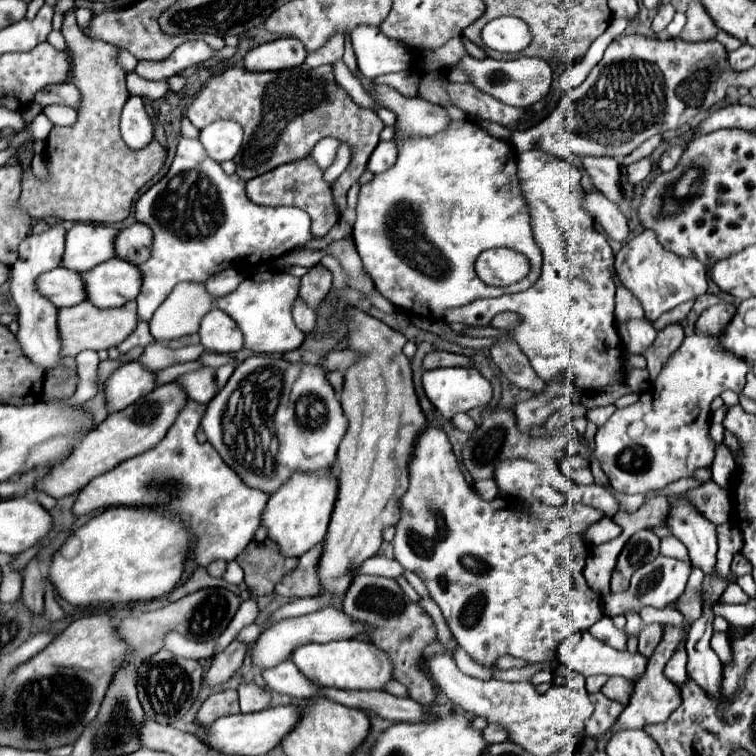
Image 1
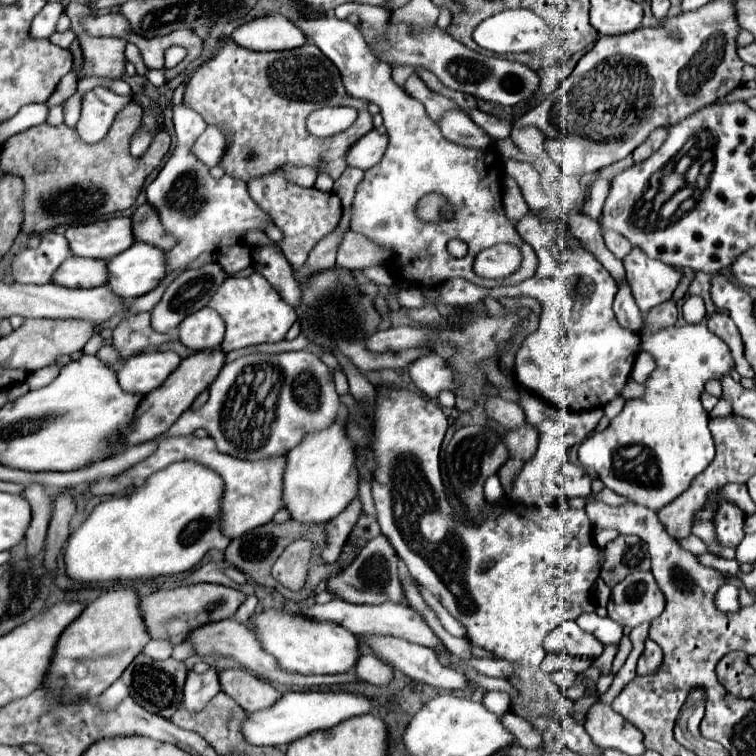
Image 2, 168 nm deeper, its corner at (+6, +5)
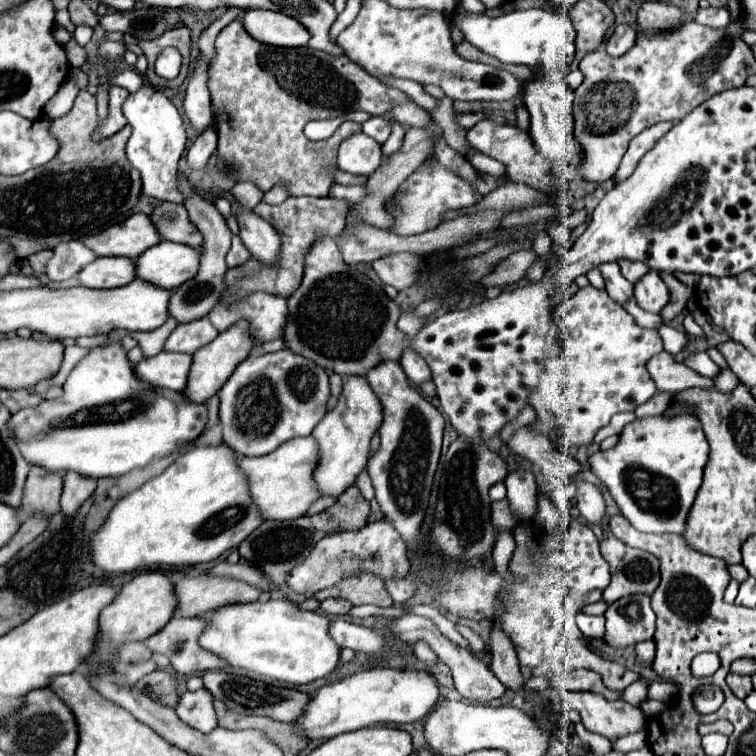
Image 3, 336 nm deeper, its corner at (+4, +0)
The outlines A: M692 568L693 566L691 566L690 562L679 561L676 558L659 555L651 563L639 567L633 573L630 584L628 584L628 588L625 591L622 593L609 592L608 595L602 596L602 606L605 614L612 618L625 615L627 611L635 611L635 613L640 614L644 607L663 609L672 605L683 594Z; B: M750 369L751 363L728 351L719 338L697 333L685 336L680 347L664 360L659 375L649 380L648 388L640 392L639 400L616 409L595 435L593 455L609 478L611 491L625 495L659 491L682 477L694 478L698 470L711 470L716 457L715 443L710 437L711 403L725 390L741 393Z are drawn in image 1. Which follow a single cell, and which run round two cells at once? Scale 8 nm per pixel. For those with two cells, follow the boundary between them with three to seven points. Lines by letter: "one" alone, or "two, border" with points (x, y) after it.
A: one
B: one

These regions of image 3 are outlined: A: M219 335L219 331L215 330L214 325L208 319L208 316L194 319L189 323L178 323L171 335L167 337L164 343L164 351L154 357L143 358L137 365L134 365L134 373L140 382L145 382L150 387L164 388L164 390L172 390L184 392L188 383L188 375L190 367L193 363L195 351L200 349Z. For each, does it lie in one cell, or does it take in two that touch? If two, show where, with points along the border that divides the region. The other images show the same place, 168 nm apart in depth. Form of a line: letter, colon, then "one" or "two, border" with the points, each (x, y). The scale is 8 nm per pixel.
A: two, border (164, 351), (179, 351), (191, 354)

